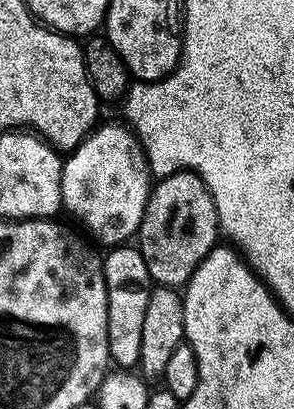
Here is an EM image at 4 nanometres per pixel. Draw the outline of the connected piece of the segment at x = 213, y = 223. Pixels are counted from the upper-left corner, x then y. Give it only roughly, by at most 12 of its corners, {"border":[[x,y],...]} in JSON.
{"border":[[202,174],[151,188],[136,241],[155,286],[178,291],[220,245]]}

